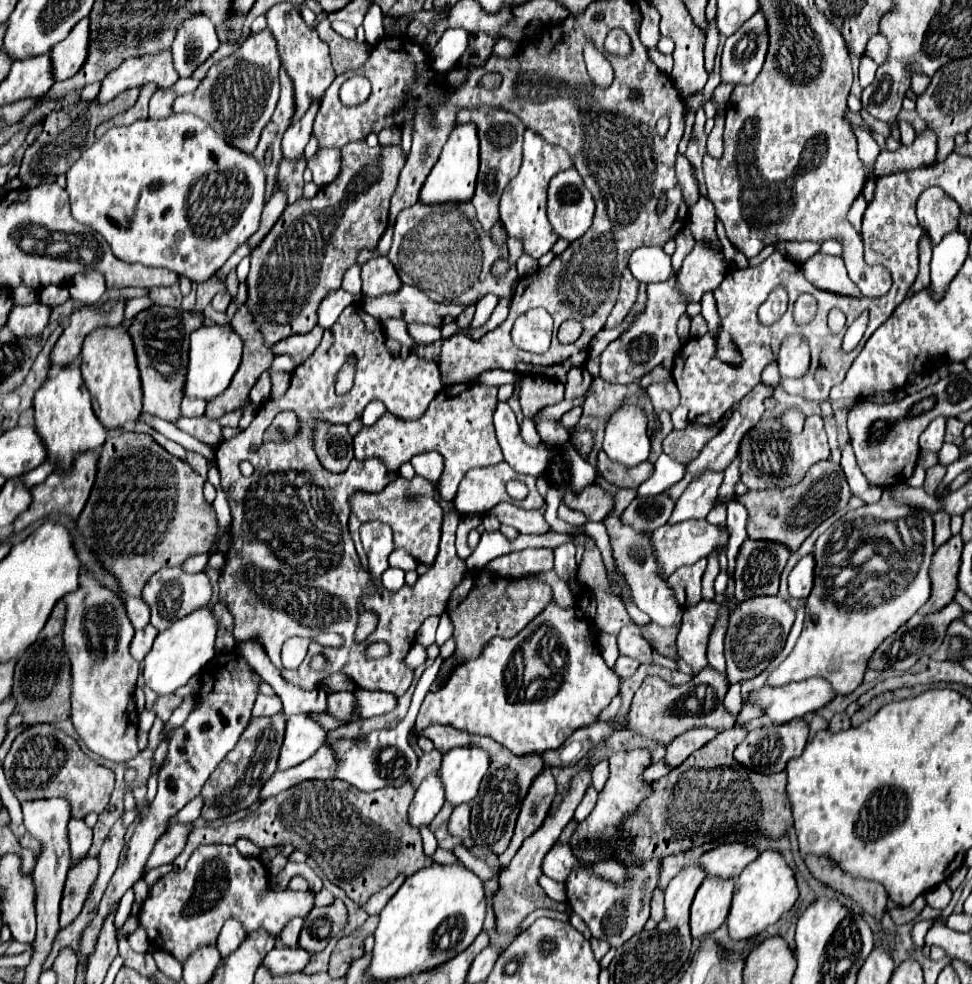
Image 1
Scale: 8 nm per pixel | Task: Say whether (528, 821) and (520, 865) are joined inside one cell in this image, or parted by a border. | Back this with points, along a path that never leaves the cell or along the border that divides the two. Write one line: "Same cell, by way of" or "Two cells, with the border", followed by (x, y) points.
Two cells, with the border (501, 868), (507, 867), (510, 864), (513, 856), (523, 845), (523, 842), (544, 824), (552, 810)

